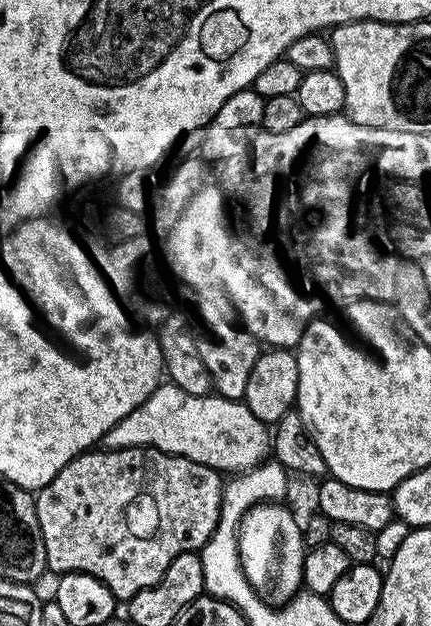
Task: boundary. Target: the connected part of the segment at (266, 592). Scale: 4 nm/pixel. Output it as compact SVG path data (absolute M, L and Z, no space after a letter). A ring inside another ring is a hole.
M279 502L257 503L244 514L236 537L240 564L248 584L269 605L283 605L297 595L304 582L304 532L302 523Z

